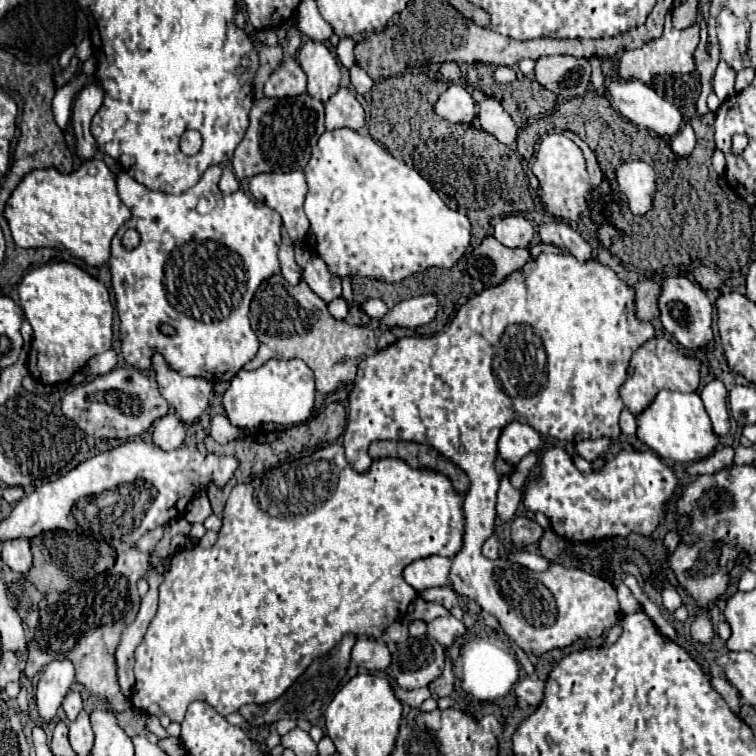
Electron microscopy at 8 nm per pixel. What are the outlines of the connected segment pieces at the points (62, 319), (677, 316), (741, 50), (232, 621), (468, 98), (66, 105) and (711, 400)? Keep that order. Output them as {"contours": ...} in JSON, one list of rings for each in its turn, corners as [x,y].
{"contours":[[[[48,263],[24,275],[18,295],[34,329],[28,371],[42,385],[68,381],[94,355],[112,347],[114,306],[108,289],[72,263]]],[[[668,277],[662,283],[662,293],[660,293],[660,317],[662,317],[662,325],[668,333],[674,335],[674,339],[690,349],[690,351],[698,351],[698,349],[706,349],[714,345],[714,329],[712,329],[712,311],[714,305],[710,303],[710,299],[706,297],[706,293],[702,291],[702,287],[698,283],[692,283],[688,277]]],[[[722,9],[716,17],[716,33],[720,45],[720,59],[726,61],[736,72],[750,67],[748,56],[748,27],[734,17],[728,9]]],[[[334,443],[332,447],[318,449],[310,457],[282,463],[270,469],[264,477],[254,479],[248,485],[246,483],[236,485],[226,501],[224,523],[218,533],[218,541],[210,549],[202,549],[200,545],[194,545],[176,551],[168,571],[164,573],[164,581],[160,585],[158,613],[152,619],[144,641],[134,651],[136,685],[130,697],[132,705],[148,715],[168,715],[172,721],[182,723],[186,707],[192,701],[202,699],[208,701],[220,715],[226,717],[230,713],[236,713],[242,705],[248,703],[264,705],[278,699],[304,673],[304,669],[312,663],[314,657],[318,657],[322,651],[330,651],[348,631],[350,633],[354,631],[354,635],[374,635],[374,637],[382,635],[382,631],[390,623],[394,623],[400,615],[404,615],[408,605],[417,598],[417,591],[402,579],[402,569],[414,559],[430,557],[432,553],[440,553],[442,557],[452,559],[460,551],[462,535],[464,535],[462,501],[464,499],[454,491],[450,479],[446,479],[436,471],[412,469],[400,459],[378,459],[372,463],[368,473],[360,475],[346,463],[344,449],[338,443]]],[[[450,85],[436,101],[434,109],[450,123],[472,123],[476,117],[476,103],[464,85]]],[[[68,83],[64,87],[58,89],[54,101],[52,101],[52,111],[56,113],[56,123],[66,129],[68,127],[68,119],[70,119],[70,109],[72,109],[72,101],[76,95],[76,87],[74,83]]],[[[718,379],[708,383],[700,391],[704,407],[712,421],[712,431],[716,435],[726,435],[730,431],[730,415],[728,415],[728,407],[726,407],[726,395],[728,395],[728,391],[726,391],[724,383]]]]}

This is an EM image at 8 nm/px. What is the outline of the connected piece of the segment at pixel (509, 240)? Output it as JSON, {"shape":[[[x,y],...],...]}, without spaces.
{"shape":[[[512,215],[494,223],[494,237],[506,247],[528,247],[534,227],[522,215]]]}

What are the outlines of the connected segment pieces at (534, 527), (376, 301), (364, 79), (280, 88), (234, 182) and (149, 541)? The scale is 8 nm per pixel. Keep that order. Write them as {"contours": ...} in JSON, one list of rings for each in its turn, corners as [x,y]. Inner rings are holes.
{"contours":[[[[514,517],[514,521],[512,521],[512,541],[518,547],[538,543],[542,533],[544,533],[544,529],[536,521],[532,521],[528,517]]],[[[369,298],[364,305],[362,305],[362,309],[368,313],[368,317],[372,317],[372,319],[382,319],[380,315],[374,315],[374,313],[384,313],[384,307],[386,304],[380,298]]],[[[354,65],[350,69],[350,79],[352,79],[352,87],[356,89],[356,93],[360,95],[366,95],[370,89],[372,89],[372,79],[368,77],[368,73],[360,67],[360,65]]],[[[284,59],[264,85],[264,97],[296,97],[304,91],[306,73],[296,59]]],[[[228,163],[228,165],[224,167],[224,171],[222,171],[222,177],[220,177],[220,191],[222,191],[222,193],[234,193],[234,191],[238,191],[238,189],[240,189],[240,183],[238,183],[238,179],[236,179],[230,163]]],[[[158,527],[158,529],[154,529],[154,531],[148,531],[148,533],[136,543],[136,547],[148,553],[148,551],[154,549],[154,545],[156,545],[160,539],[162,539],[162,527]]]]}

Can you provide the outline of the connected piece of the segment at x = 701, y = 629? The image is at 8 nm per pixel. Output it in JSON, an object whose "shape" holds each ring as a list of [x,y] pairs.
{"shape":[[[704,615],[692,623],[692,637],[696,641],[706,643],[706,641],[712,639],[712,635],[714,635],[714,627],[712,627],[712,623]]]}

